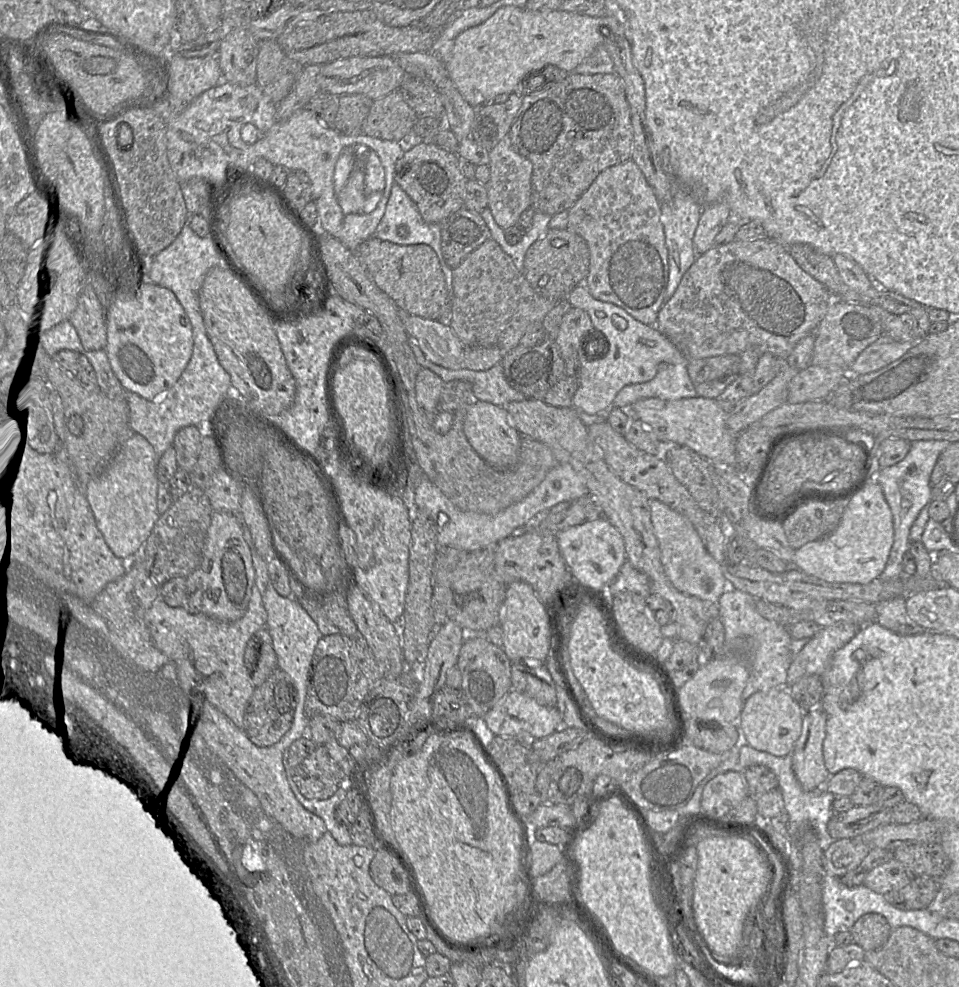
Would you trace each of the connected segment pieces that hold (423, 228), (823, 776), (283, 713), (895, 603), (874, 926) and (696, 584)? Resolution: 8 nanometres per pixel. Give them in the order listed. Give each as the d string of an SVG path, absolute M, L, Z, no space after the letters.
M394 181L390 197L386 204L385 213L378 224L374 236L383 241L389 241L398 245L426 244L430 246L437 255L440 267L445 277L446 287L450 295L450 311L453 296L453 269L445 262L441 251L441 224L427 223L419 213L417 205Z
M822 700L820 702L820 705L816 706L815 708L813 708L808 712L804 712L801 735L796 741L794 748L792 750L793 771L804 791L815 790L819 785L826 782L828 778L831 776L825 766L823 757L823 743L826 737L826 723L827 723L827 713L822 707Z
M276 667L268 678L255 687L244 716L244 731L249 739L259 747L269 747L277 743L290 729L297 703L297 693L290 676Z
M899 596L890 600L875 604L876 621L890 631L902 635L916 635L926 630L913 621L907 614L906 598Z
M867 913L861 916L850 930L854 943L866 952L880 949L890 937L892 928L880 914Z
M649 500L650 516L658 540L666 575L680 592L702 600L718 602L724 593L726 578L718 562L709 554L692 523L668 505Z

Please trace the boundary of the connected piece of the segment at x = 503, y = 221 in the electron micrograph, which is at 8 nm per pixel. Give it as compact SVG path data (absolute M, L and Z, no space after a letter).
M508 134L489 151L490 179L485 185L488 194L488 208L496 223L506 229L519 224L520 215L531 208L532 163L518 154L511 146Z

